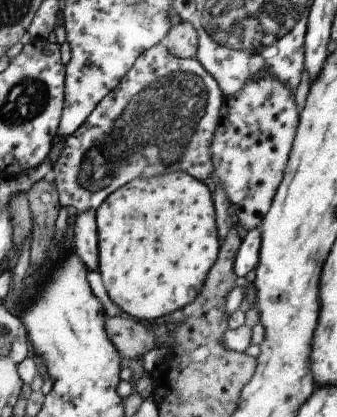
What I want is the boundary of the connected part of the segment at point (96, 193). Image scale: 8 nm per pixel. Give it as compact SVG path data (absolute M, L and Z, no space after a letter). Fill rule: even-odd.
M164 43L145 50L133 68L123 75L121 82L97 104L87 120L71 136L65 138L65 146L61 148L50 173L50 179L54 181L59 194L60 206L73 206L78 213L96 211L109 194L131 182L135 176L149 178L151 174L160 177L181 171L201 182L207 180L213 173L209 148L219 124L224 98L217 81L197 58L177 58L166 49ZM133 72L157 72L157 78L149 80L149 84L139 92L133 92Z

